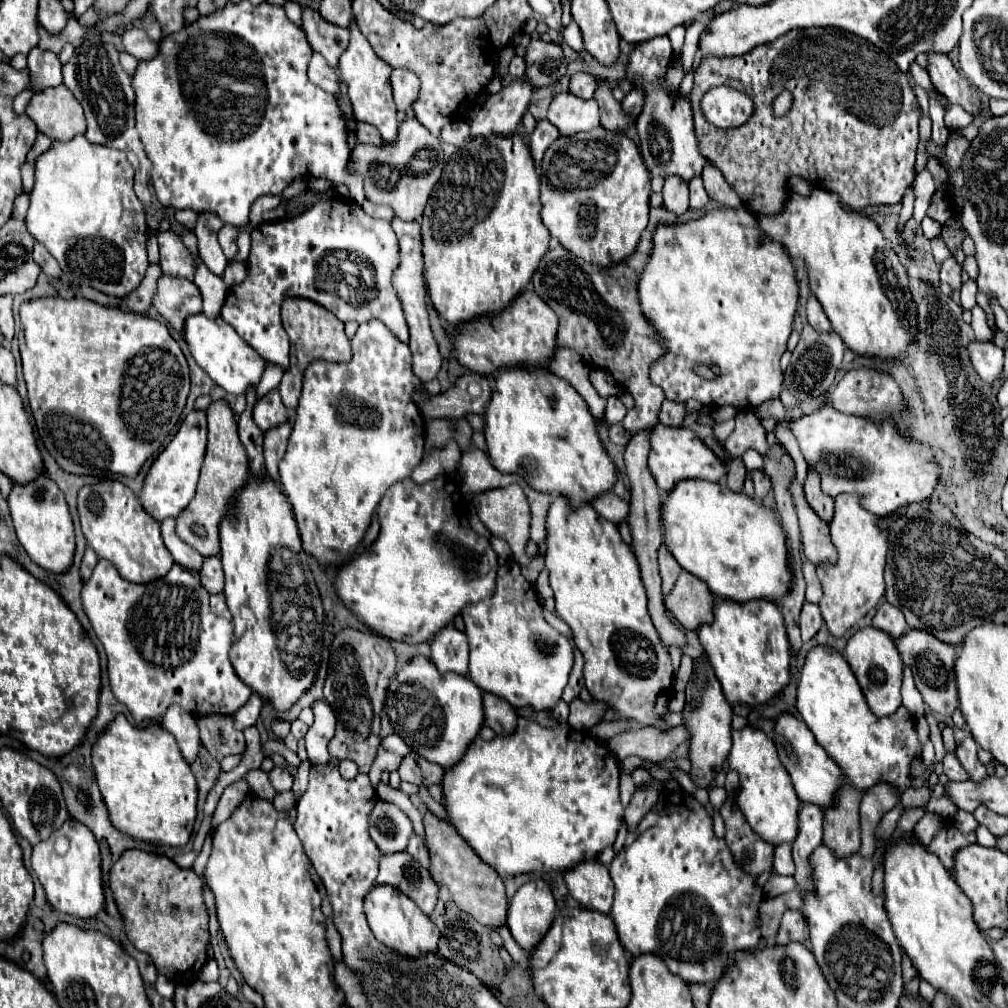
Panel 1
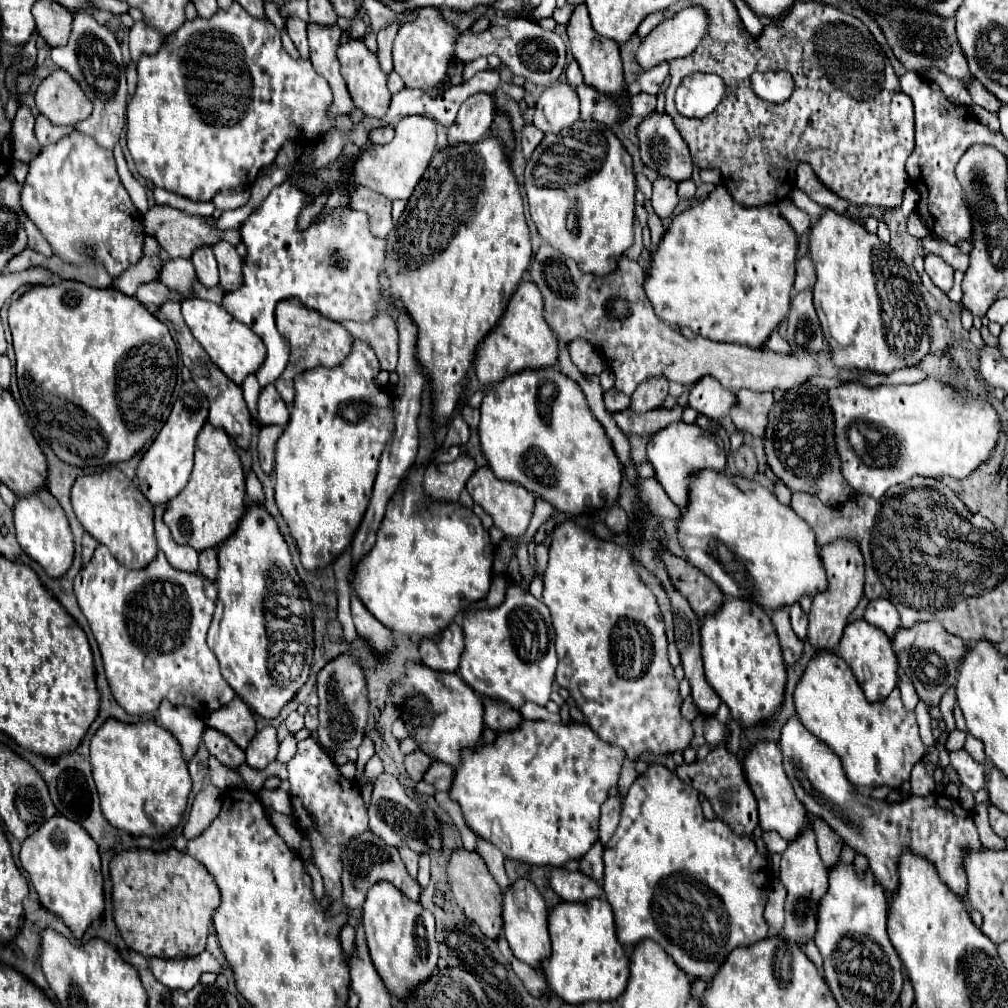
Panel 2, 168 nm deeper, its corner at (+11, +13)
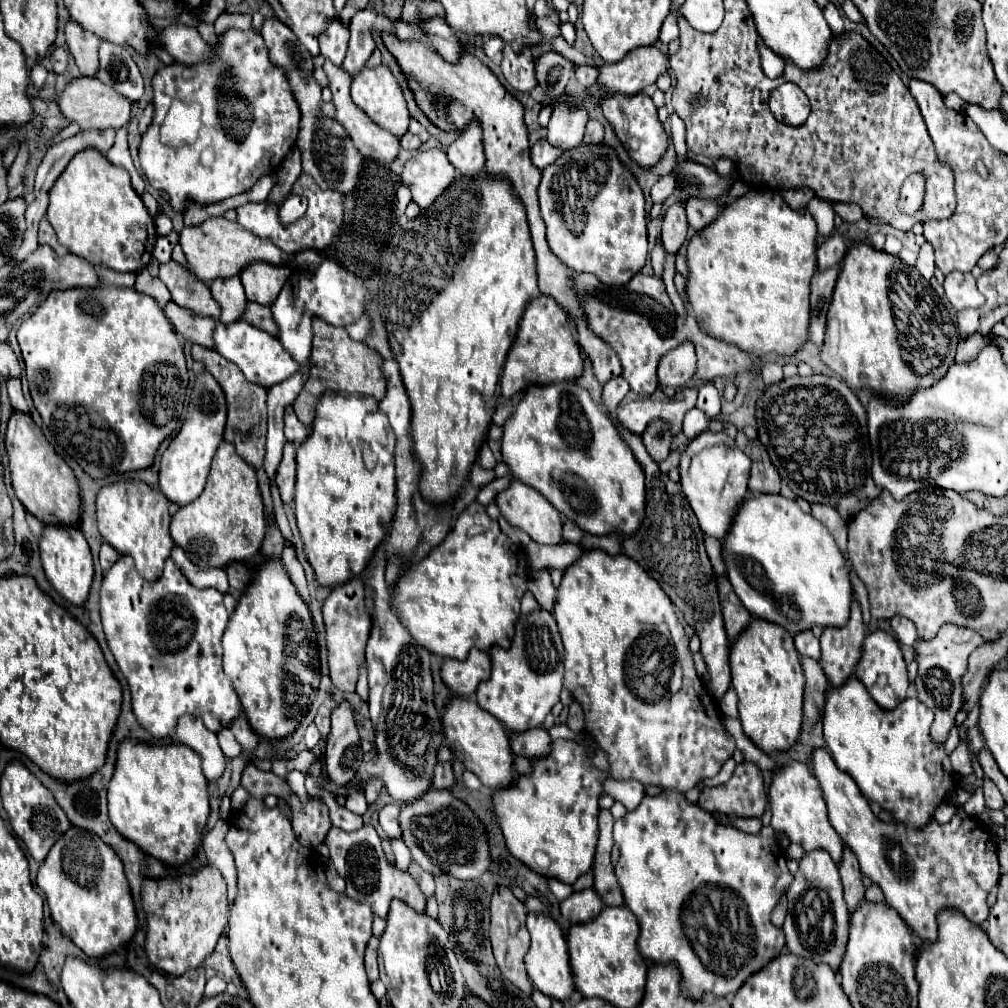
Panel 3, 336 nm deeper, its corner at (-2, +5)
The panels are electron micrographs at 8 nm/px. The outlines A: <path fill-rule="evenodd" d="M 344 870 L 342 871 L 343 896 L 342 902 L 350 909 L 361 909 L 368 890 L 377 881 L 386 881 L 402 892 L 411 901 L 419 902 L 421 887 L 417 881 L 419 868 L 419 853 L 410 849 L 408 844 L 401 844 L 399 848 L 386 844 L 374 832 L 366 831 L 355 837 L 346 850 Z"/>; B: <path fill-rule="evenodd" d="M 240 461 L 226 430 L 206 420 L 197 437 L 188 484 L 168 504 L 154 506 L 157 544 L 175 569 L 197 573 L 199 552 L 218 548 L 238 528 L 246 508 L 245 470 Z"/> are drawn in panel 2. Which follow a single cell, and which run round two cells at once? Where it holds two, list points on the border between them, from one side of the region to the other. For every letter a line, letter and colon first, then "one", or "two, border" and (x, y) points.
A: two, border (399, 848), (399, 857), (405, 869), (412, 877), (416, 878)
B: two, border (167, 504), (162, 513), (162, 519), (171, 535), (180, 544), (188, 545), (198, 552)

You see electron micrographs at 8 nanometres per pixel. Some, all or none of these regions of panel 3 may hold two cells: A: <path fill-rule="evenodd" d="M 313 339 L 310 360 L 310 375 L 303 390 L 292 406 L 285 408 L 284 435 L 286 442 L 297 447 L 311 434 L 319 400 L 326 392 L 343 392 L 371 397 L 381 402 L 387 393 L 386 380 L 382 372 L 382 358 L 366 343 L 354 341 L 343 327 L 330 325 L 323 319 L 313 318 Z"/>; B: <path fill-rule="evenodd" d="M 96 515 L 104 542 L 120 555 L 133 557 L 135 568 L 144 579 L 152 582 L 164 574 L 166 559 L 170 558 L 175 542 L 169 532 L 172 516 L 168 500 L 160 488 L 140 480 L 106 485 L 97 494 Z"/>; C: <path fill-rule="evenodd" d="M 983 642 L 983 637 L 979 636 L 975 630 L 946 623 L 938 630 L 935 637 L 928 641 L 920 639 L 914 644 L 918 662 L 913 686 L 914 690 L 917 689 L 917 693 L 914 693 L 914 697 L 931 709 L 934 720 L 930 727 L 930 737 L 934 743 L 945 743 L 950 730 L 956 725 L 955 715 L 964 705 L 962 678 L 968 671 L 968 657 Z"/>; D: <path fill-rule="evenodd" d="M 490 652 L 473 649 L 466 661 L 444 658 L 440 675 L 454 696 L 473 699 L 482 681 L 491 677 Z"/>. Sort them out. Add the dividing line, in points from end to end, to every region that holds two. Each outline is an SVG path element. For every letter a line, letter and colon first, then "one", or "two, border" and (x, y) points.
A: two, border (292, 406), (296, 416), (310, 428)
B: one
C: one
D: one

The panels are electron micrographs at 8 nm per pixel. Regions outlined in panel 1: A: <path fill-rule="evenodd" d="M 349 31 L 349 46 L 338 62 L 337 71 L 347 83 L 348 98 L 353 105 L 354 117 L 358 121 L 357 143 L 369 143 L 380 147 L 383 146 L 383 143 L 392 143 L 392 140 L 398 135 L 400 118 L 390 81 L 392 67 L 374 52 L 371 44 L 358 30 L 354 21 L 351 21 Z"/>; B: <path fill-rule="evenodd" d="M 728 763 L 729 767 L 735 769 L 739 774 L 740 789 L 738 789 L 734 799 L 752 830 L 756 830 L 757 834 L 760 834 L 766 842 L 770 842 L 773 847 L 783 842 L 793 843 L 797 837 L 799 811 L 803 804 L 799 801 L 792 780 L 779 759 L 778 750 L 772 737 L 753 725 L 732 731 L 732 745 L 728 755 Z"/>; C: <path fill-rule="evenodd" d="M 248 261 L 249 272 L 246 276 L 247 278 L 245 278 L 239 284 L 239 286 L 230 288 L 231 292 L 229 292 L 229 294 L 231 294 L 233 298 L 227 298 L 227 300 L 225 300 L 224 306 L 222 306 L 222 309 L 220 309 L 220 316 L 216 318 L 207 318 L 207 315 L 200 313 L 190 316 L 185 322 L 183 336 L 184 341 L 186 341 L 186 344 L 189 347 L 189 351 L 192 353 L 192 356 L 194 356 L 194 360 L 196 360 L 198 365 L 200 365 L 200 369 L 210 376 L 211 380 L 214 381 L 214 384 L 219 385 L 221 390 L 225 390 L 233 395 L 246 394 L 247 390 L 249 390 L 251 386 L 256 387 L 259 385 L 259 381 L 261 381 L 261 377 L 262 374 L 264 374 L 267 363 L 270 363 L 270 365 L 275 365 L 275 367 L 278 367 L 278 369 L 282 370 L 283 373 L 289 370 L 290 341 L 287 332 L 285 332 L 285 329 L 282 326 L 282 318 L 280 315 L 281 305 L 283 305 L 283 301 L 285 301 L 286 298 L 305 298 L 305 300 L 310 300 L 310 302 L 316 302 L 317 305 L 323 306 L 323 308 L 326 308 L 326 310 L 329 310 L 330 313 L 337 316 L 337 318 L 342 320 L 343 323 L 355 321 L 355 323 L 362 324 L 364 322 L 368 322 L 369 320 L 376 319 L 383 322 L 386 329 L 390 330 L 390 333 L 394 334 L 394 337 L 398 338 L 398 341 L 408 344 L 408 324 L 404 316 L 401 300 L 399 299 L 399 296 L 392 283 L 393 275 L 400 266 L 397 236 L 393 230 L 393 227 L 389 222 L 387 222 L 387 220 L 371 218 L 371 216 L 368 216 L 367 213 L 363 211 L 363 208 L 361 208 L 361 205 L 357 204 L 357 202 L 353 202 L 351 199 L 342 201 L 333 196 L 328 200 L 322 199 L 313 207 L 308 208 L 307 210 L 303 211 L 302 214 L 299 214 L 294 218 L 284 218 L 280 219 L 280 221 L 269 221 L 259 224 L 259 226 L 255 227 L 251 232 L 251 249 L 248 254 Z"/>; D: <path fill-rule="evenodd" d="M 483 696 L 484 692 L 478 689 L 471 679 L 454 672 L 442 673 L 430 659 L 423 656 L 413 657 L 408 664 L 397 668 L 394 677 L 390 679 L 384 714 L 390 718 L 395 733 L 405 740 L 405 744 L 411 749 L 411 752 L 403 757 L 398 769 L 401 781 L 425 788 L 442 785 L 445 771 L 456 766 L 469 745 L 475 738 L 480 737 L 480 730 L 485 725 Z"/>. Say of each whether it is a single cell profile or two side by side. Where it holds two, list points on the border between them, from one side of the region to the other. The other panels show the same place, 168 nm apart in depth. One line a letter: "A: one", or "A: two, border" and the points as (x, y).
A: two, border (358, 122), (363, 121), (373, 126), (384, 142)
B: one
C: two, border (220, 316), (244, 339), (267, 362)
D: two, border (411, 751), (440, 765), (446, 770)

